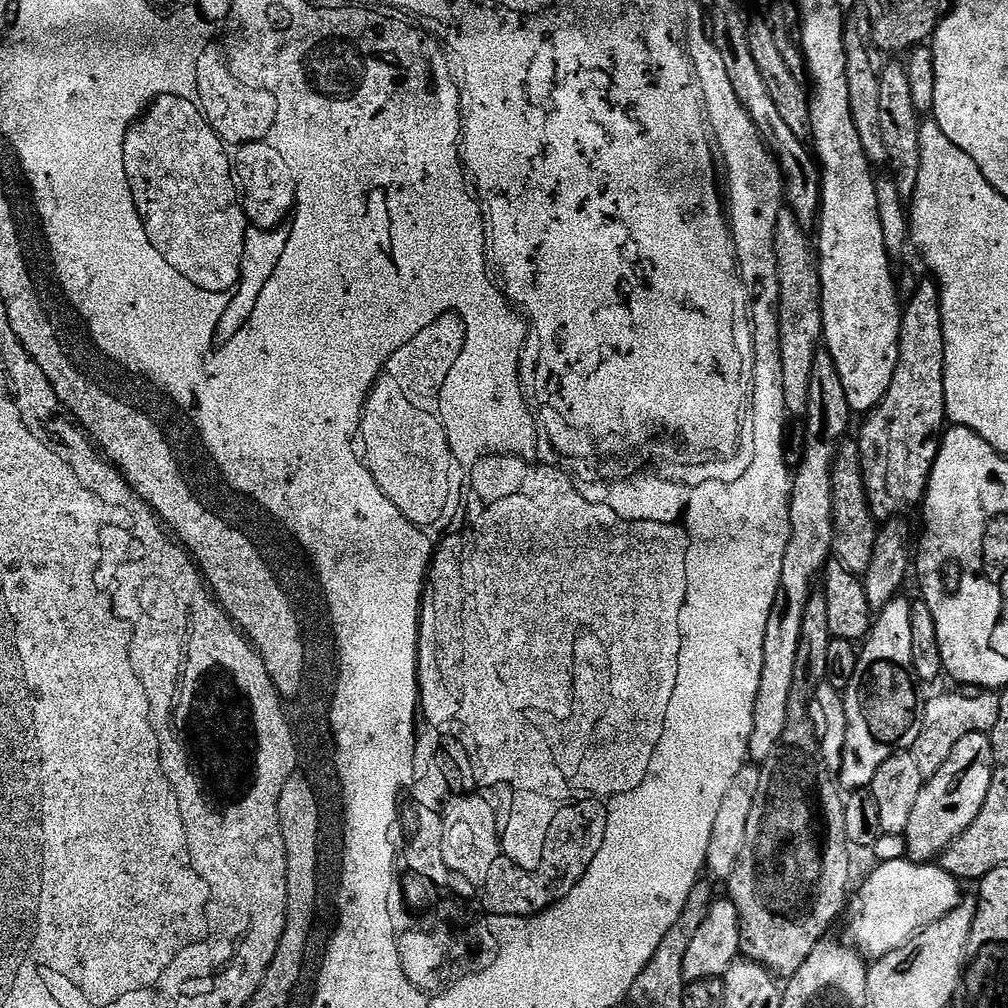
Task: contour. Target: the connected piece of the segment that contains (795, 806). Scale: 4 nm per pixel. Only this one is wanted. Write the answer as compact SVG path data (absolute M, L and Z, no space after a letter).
M789 719L783 728L779 729L776 745L764 756L764 761L758 764L760 777L756 783L756 791L752 794L752 805L750 806L750 818L746 818L746 838L742 838L742 850L738 850L738 862L734 870L729 874L726 881L727 899L731 900L736 907L738 922L740 923L740 951L747 959L758 962L773 974L791 974L806 962L806 958L814 950L814 946L819 944L824 932L828 928L828 923L835 918L840 910L840 903L849 895L848 892L848 849L850 843L843 830L843 808L840 805L841 793L835 787L824 781L824 776L820 773L822 760L818 755L818 736L812 733L812 724L808 720Z

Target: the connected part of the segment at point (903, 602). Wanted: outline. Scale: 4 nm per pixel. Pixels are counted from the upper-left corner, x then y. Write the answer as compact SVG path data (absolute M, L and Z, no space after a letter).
M902 594L885 601L875 613L868 634L859 645L850 678L842 685L846 722L844 752L838 763L841 789L867 789L878 766L905 739L915 720L918 684L912 670L911 617L912 604Z

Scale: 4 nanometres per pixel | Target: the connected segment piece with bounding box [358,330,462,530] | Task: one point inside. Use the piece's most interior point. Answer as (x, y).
(406, 451)

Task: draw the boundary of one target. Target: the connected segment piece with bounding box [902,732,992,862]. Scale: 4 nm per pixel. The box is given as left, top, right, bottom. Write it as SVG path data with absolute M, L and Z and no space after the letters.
M968 732L957 737L946 760L938 766L935 773L921 783L920 792L914 798L908 825L902 837L908 843L907 855L917 862L932 862L947 848L953 837L962 832L974 820L982 802L986 798L990 778L992 777L992 746L989 737L982 732Z

